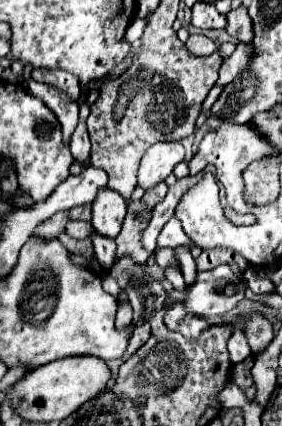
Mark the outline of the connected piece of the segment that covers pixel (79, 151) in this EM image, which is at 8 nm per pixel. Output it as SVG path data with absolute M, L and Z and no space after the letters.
M80 121L78 127L74 129L72 137L70 137L70 149L72 155L78 163L82 163L84 167L88 167L88 155L90 155L90 137L88 137L88 129L86 123Z

